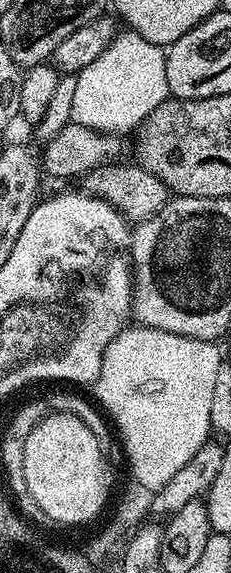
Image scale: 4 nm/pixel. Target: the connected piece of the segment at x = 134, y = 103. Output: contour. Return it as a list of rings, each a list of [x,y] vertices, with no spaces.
[[[134,32],[116,33],[115,39],[77,76],[77,92],[73,92],[71,116],[85,128],[122,135],[123,130],[134,131],[169,97],[165,80],[164,47],[149,44],[149,40]]]

